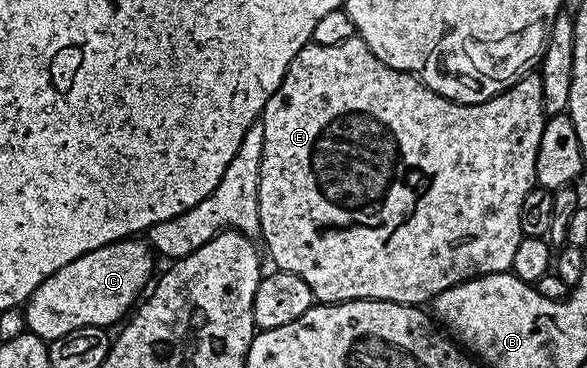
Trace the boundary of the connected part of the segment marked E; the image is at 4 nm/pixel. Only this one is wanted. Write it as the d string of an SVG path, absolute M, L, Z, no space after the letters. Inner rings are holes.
M358 36L345 40L341 44L333 44L332 46L310 41L306 46L302 46L299 49L297 56L293 56L293 60L289 64L289 68L285 72L277 92L273 92L273 96L269 96L269 100L265 104L261 121L263 131L265 132L265 144L263 145L263 155L261 156L261 176L259 177L259 233L261 235L261 242L265 250L265 245L267 245L267 250L271 253L272 260L276 262L274 265L278 269L289 272L293 276L301 276L301 280L305 280L305 284L309 284L312 299L318 300L323 304L368 301L396 302L402 306L422 307L424 304L434 300L441 292L445 292L454 286L460 286L462 282L468 282L470 278L481 278L485 274L502 274L510 271L513 264L513 255L517 253L517 244L523 238L523 233L521 232L521 200L525 200L527 193L536 185L535 165L537 164L537 148L541 144L541 132L543 131L543 123L545 121L541 76L538 72L523 75L508 90L503 90L500 94L493 95L493 97L481 104L461 104L441 96L437 92L433 92L425 83L420 82L414 74L406 74L403 70L389 68L381 60L377 60L377 56L373 56L371 49Z

